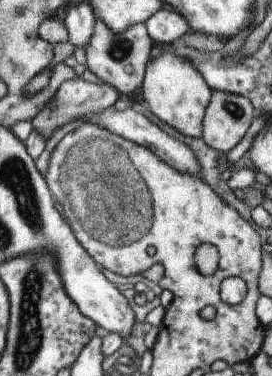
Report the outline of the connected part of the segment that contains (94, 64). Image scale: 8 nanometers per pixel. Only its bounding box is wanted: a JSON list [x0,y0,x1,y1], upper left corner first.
[84,20,151,105]

